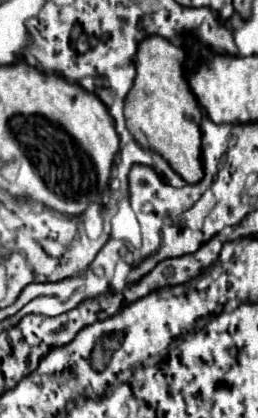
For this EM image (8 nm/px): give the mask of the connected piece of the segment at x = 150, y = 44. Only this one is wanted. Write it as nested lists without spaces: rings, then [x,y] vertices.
[[[148,36],[146,40],[142,40],[142,44],[138,44],[138,50],[136,50],[136,78],[124,102],[124,116],[126,116],[126,128],[130,130],[130,134],[142,148],[156,150],[172,166],[172,170],[184,178],[184,182],[196,184],[202,178],[202,164],[200,164],[202,112],[186,82],[184,62],[186,62],[186,50],[182,46],[174,46],[162,36]]]

